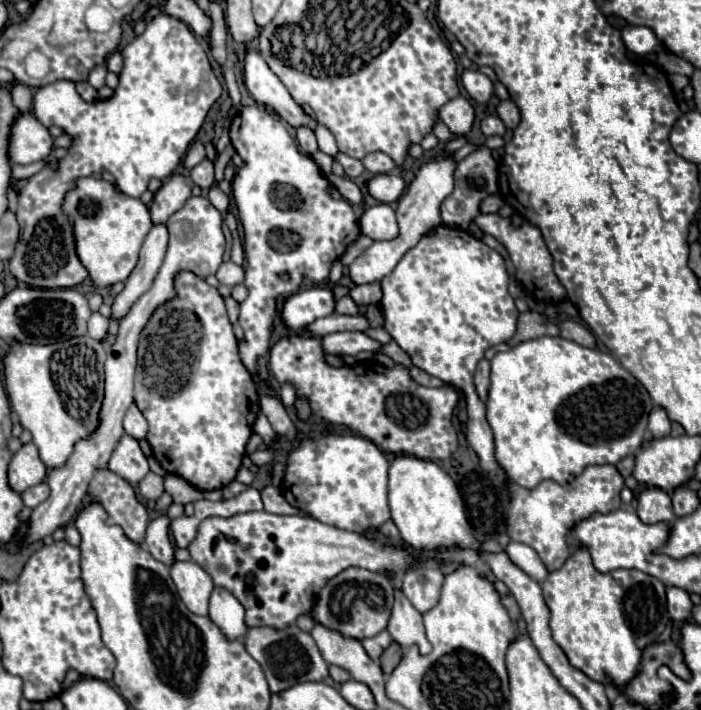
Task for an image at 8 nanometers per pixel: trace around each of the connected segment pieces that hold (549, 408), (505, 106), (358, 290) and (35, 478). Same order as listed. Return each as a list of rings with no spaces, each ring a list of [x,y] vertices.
[[[542,336],[542,338],[534,338],[534,340],[526,340],[520,342],[518,346],[506,350],[506,352],[498,352],[492,358],[492,376],[490,376],[490,394],[488,394],[488,424],[494,432],[494,444],[496,444],[496,460],[500,462],[500,466],[508,472],[508,476],[522,488],[534,488],[538,486],[542,480],[554,480],[558,484],[568,484],[574,478],[578,478],[582,474],[582,470],[586,466],[592,464],[618,464],[622,458],[636,454],[638,446],[642,446],[644,442],[644,432],[648,426],[648,416],[654,408],[652,398],[648,396],[646,388],[608,352],[602,352],[598,348],[586,348],[580,346],[572,340],[560,338],[560,336]]]
[[[512,100],[500,102],[500,106],[498,106],[498,116],[502,118],[502,122],[504,122],[510,130],[514,130],[514,128],[518,126],[518,122],[520,122],[520,110],[518,110],[518,106],[516,106]]]
[[[380,282],[354,286],[354,288],[350,290],[350,296],[354,298],[356,304],[376,304],[376,302],[382,300],[382,288],[380,288]]]
[[[28,442],[12,456],[12,462],[8,468],[8,482],[12,490],[24,492],[26,488],[44,482],[46,474],[48,470],[38,456],[38,448],[32,442]]]

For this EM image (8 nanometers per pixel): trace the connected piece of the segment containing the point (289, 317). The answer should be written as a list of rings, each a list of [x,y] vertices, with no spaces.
[[[328,288],[302,290],[284,302],[282,318],[290,330],[302,330],[314,320],[334,314],[334,304],[334,292]]]

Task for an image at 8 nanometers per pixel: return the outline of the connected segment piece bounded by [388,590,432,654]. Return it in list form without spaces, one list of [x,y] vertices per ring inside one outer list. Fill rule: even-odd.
[[[396,590],[396,602],[392,608],[392,616],[388,622],[388,632],[392,636],[394,642],[398,642],[400,646],[418,646],[420,654],[428,654],[432,650],[426,632],[424,632],[424,624],[422,624],[422,614],[418,614],[418,610],[414,610],[414,606],[410,606],[408,598]]]

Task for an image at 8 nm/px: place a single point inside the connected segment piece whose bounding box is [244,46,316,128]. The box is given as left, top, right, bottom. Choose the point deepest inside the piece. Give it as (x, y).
(265, 87)

